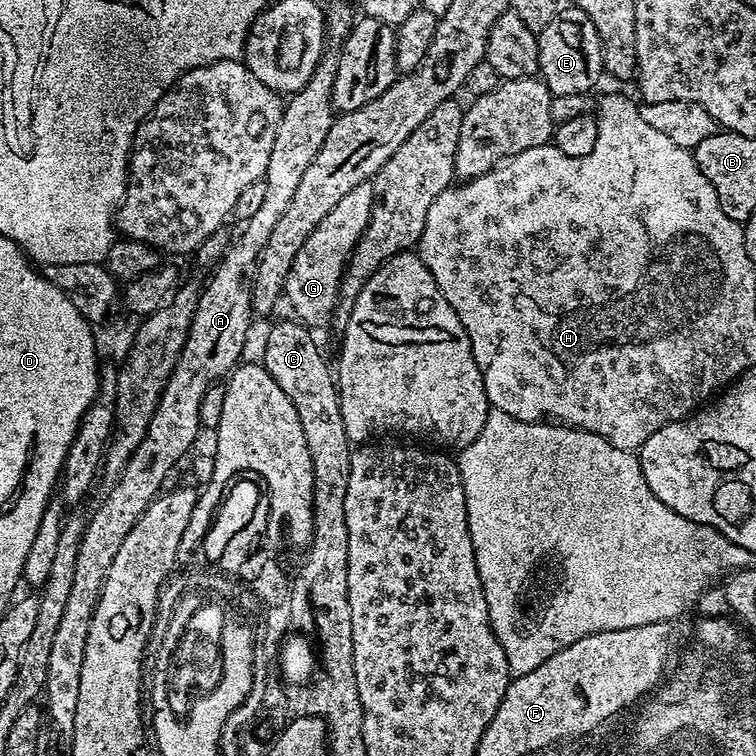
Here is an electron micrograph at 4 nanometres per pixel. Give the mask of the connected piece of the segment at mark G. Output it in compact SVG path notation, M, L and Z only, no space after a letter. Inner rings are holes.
M371 183L359 184L318 222L314 234L302 242L298 258L294 258L292 272L284 284L286 304L293 308L295 319L303 322L309 329L317 330L333 319L336 304L340 301L340 281L356 243L362 238L366 226L371 220L372 203L376 201Z

